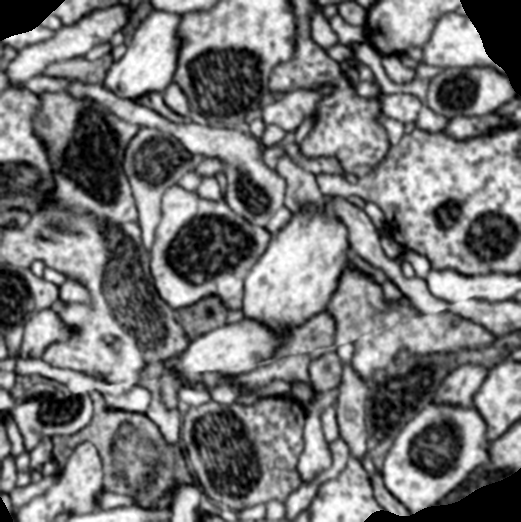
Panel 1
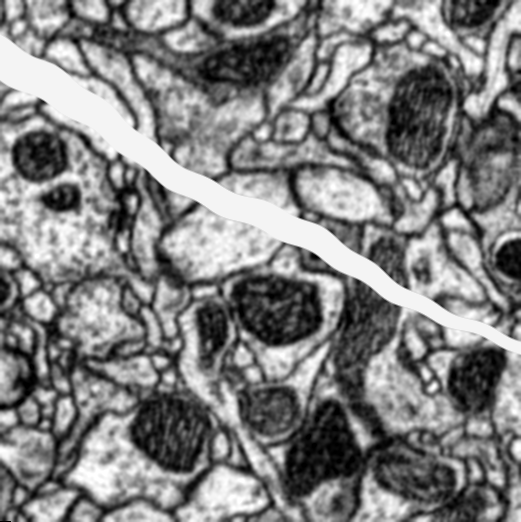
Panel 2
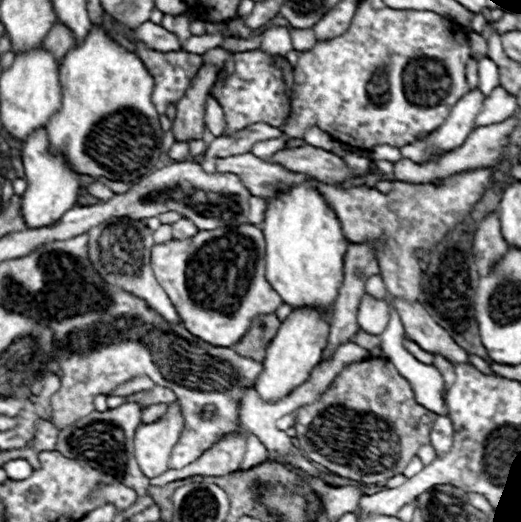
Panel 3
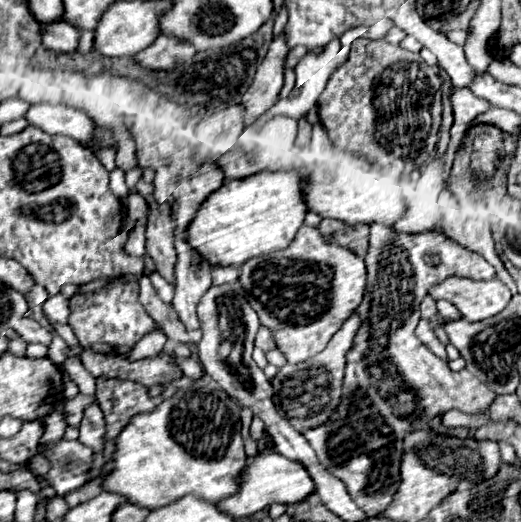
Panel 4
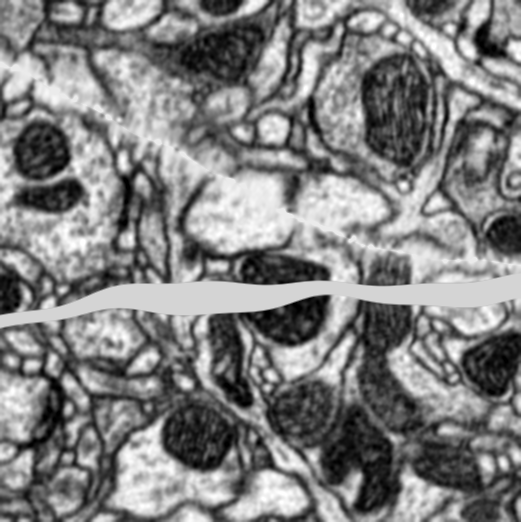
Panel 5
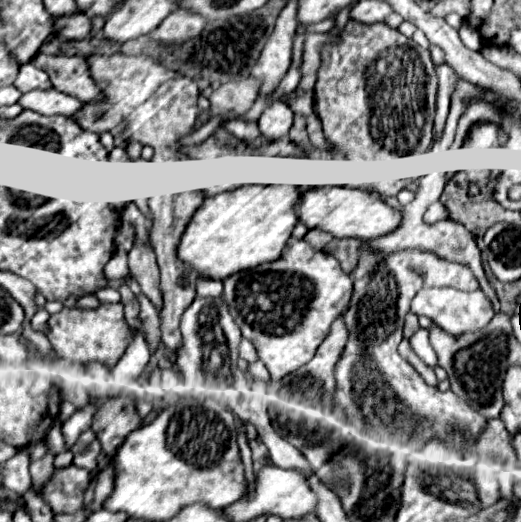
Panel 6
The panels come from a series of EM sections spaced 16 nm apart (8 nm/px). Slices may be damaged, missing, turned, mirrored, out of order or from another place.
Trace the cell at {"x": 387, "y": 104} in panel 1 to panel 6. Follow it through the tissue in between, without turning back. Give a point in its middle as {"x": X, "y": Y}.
{"x": 41, "y": 319}

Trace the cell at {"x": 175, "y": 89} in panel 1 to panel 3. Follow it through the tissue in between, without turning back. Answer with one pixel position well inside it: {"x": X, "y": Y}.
{"x": 101, "y": 191}

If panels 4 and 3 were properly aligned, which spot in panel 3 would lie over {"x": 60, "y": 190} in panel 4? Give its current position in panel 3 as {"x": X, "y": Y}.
{"x": 397, "y": 97}

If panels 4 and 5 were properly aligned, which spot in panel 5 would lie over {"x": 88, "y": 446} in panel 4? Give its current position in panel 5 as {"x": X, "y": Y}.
{"x": 84, "y": 469}

